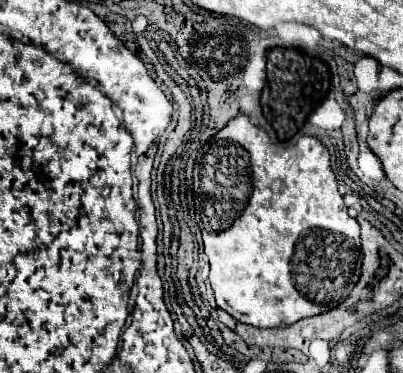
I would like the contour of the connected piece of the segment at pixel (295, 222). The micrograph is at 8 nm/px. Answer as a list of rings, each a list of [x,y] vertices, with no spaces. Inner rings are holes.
[[[247,114],[235,116],[225,128],[221,128],[215,136],[211,136],[203,148],[197,152],[195,158],[195,168],[193,168],[193,202],[195,202],[195,220],[201,228],[203,234],[203,244],[205,244],[205,254],[211,264],[211,274],[209,282],[215,292],[217,304],[229,312],[233,318],[239,322],[257,326],[257,328],[275,328],[281,322],[283,324],[293,324],[301,318],[321,314],[323,310],[329,310],[331,306],[337,306],[347,298],[355,282],[359,280],[359,270],[361,270],[361,240],[359,240],[359,224],[355,218],[347,214],[347,206],[337,190],[337,180],[329,164],[329,152],[323,146],[323,142],[315,136],[301,136],[293,146],[287,143],[273,143],[269,140],[267,132],[253,124],[253,120]]]

